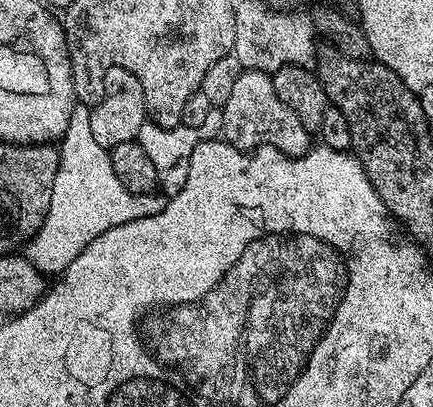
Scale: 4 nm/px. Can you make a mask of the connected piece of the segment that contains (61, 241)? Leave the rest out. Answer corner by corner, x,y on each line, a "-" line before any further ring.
74,102
71,109
71,117
67,125
65,138
60,140
59,150
61,152
61,170
55,177
55,185
51,193
51,205
43,225
37,231
36,237
31,241
31,252
33,264
46,276
53,277
65,271
95,237
107,233
107,229
115,229
115,225
127,225
127,221
142,219
145,215
154,215
161,211
166,200
156,199
156,194
132,195
119,181
119,177
113,168
112,154
99,141
95,141
95,133
91,133
91,110
86,104

